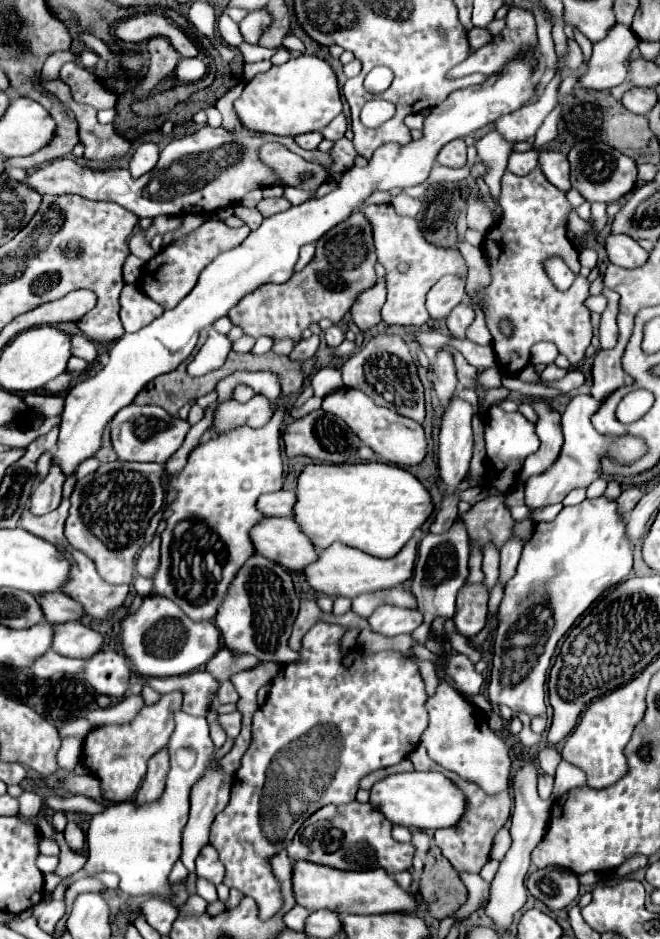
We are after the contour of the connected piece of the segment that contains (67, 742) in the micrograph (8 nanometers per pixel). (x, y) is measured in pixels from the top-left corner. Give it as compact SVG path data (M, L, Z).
M67 736L61 740L61 748L57 752L57 764L61 770L73 772L73 768L81 762L83 740L85 740L85 736Z

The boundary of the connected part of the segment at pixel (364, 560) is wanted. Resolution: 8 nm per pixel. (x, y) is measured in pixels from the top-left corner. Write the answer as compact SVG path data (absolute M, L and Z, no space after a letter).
M419 530L403 548L399 554L395 554L393 558L381 560L375 556L369 556L365 552L359 552L357 548L345 546L345 544L331 544L329 548L319 552L319 558L315 562L311 562L303 574L309 582L309 586L317 592L323 592L327 596L347 596L347 598L355 598L359 594L365 592L377 592L377 590L387 590L387 588L395 588L401 586L405 580L409 580L413 576L413 564L415 564L415 556L417 556L417 544L423 538L423 530Z

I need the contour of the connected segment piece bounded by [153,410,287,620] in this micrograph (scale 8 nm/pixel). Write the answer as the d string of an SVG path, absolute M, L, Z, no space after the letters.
M277 410L263 428L255 430L249 426L237 426L223 434L215 434L207 442L197 444L183 470L169 480L169 488L175 490L177 496L169 504L171 516L167 518L167 528L161 534L161 564L153 576L153 594L171 598L193 620L211 620L215 616L215 610L227 592L227 584L253 554L249 530L263 518L255 508L255 502L261 494L281 490L283 486L279 434L285 416L285 410Z

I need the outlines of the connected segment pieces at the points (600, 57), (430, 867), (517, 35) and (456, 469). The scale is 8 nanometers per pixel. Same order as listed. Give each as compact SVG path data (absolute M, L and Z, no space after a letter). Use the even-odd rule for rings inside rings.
M615 24L611 32L593 44L593 56L581 74L581 84L593 90L609 90L628 81L627 63L638 37L629 26Z
M431 846L427 854L427 864L419 878L419 894L429 906L431 916L437 920L453 916L467 902L465 884L437 846Z
M509 4L509 12L505 16L505 28L491 38L489 44L485 44L483 48L479 48L475 54L471 54L465 62L461 62L461 66L455 66L449 76L451 78L463 78L463 76L469 76L469 74L475 74L475 72L481 72L485 76L489 74L495 74L499 72L511 58L515 58L519 52L523 52L523 46L535 46L537 44L537 34L535 34L535 18L531 12L527 12L525 8L519 8L519 6L513 6Z
M457 396L449 402L441 432L439 432L439 452L437 466L439 476L449 488L457 488L469 472L469 460L473 452L473 432L471 432L473 408L471 404L459 400Z

